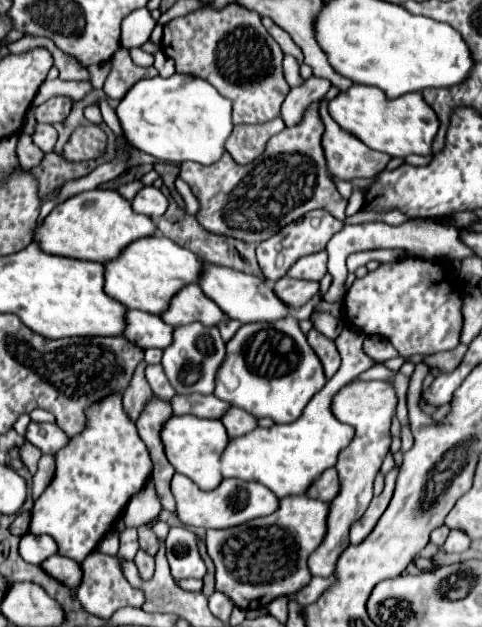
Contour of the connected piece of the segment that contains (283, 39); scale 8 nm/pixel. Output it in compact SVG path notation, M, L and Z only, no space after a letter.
M262 18L262 24L270 32L270 36L280 44L280 48L282 48L284 54L292 54L294 58L298 58L298 62L302 62L302 50L294 44L294 40L282 28L278 28L270 18Z

